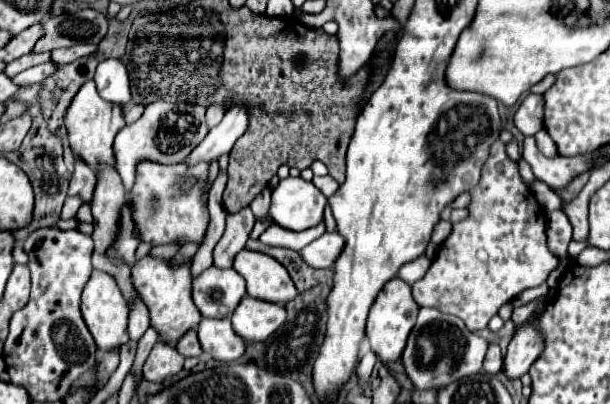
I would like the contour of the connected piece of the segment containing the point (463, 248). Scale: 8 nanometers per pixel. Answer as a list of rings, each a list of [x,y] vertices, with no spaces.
[[[496,140],[490,148],[490,156],[482,168],[482,178],[474,190],[470,190],[470,216],[456,222],[452,234],[440,246],[424,278],[412,284],[412,296],[418,306],[436,308],[444,314],[458,316],[466,322],[470,332],[484,330],[498,308],[514,300],[522,290],[540,286],[546,282],[550,272],[558,266],[558,258],[546,246],[546,212],[536,202],[530,188],[522,182],[518,164],[508,158],[502,140]]]

